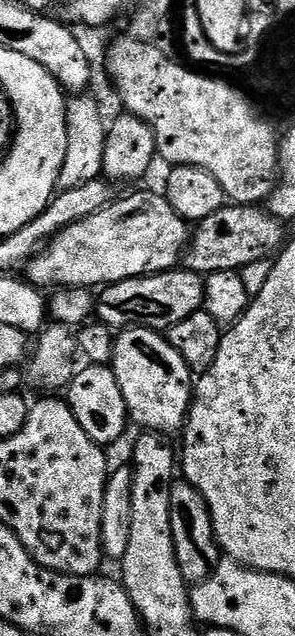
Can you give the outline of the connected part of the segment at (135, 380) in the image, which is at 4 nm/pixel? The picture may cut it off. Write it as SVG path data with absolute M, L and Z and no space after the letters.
M150 328L123 329L116 336L110 367L118 379L129 419L135 425L163 436L183 429L194 395L194 374L163 333Z

